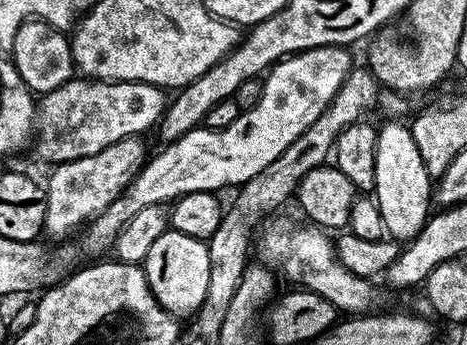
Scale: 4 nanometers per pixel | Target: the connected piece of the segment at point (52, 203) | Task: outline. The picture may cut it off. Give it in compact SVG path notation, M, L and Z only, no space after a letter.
M140 136L118 140L118 144L102 148L102 152L94 152L94 156L82 156L78 160L59 163L46 181L43 233L52 238L64 238L74 233L83 222L88 224L96 219L117 196L124 193L124 189L144 166L150 154L150 150L144 147L144 141Z

